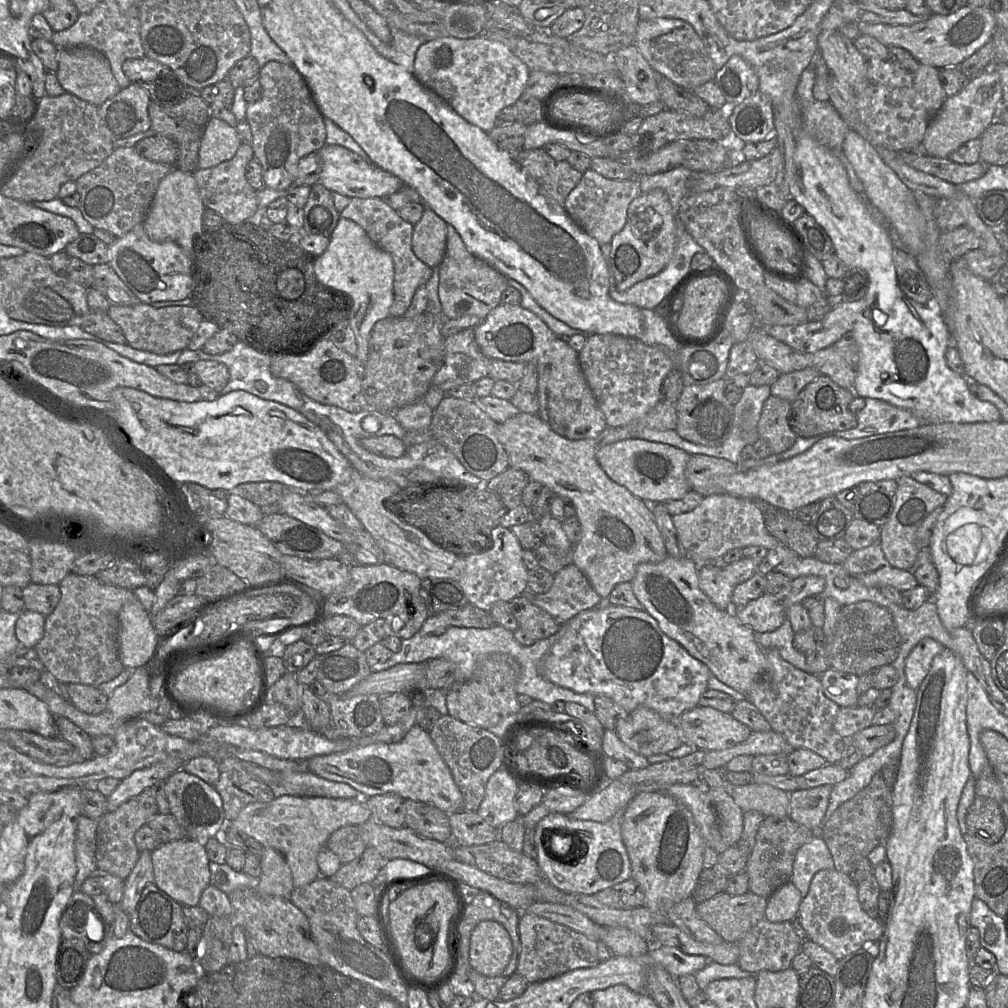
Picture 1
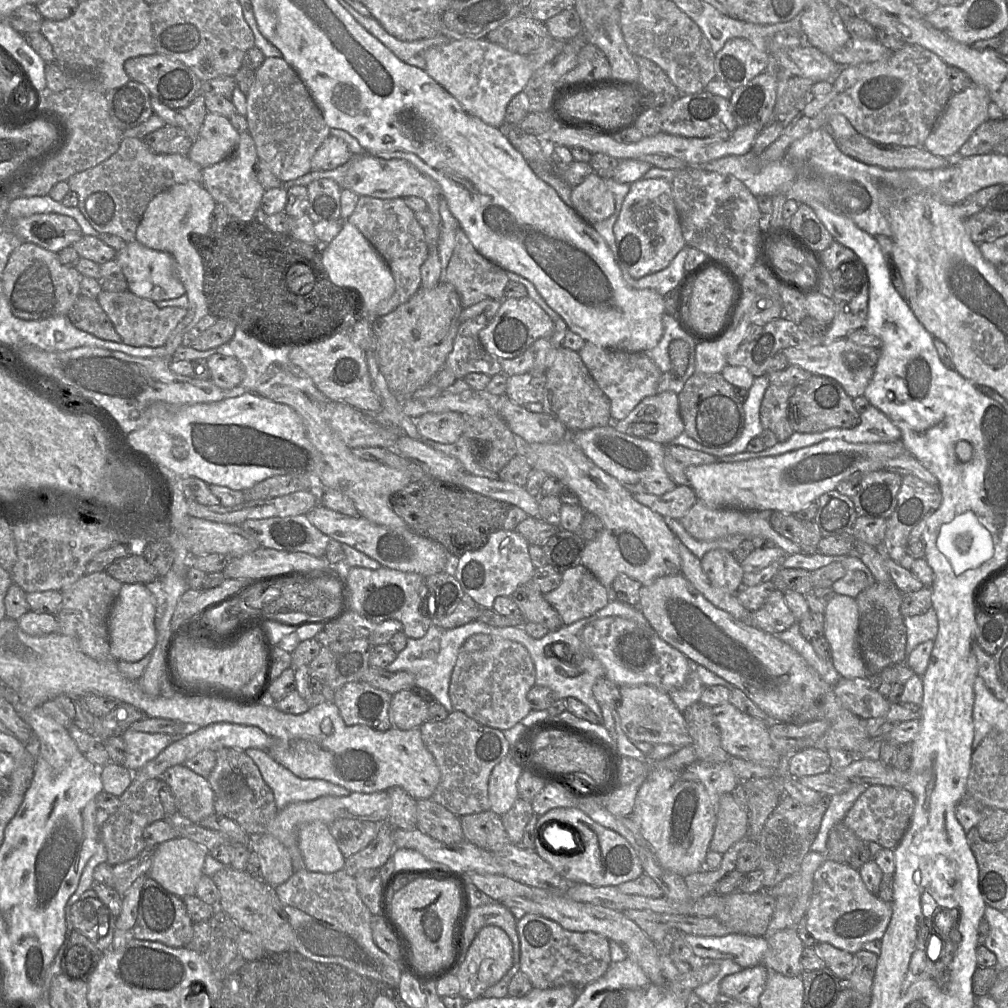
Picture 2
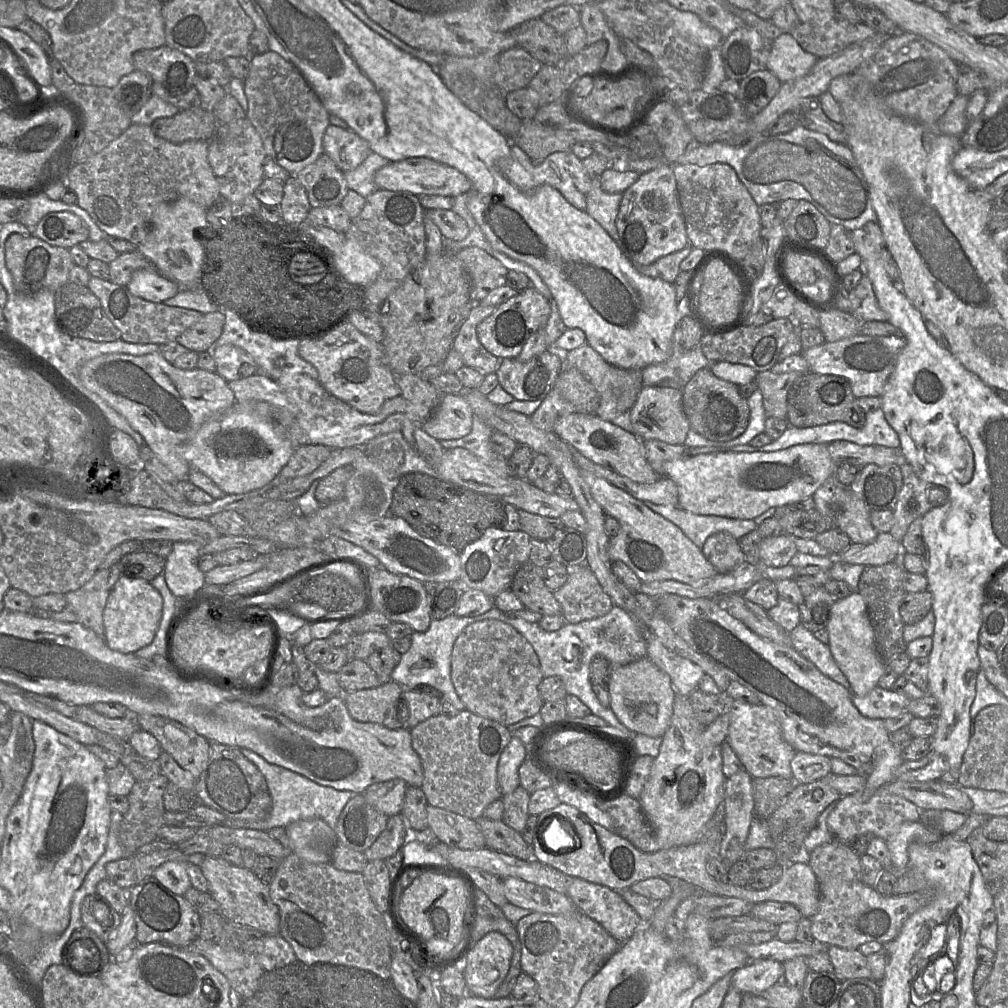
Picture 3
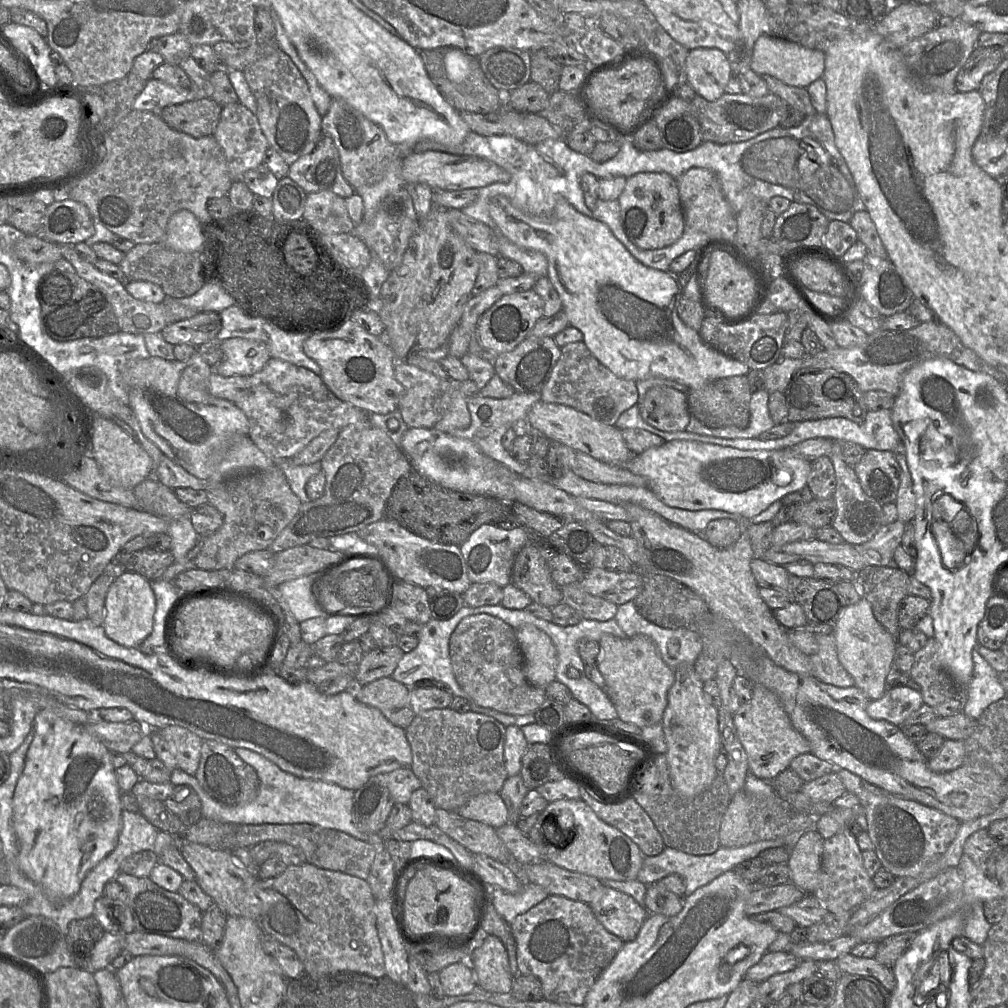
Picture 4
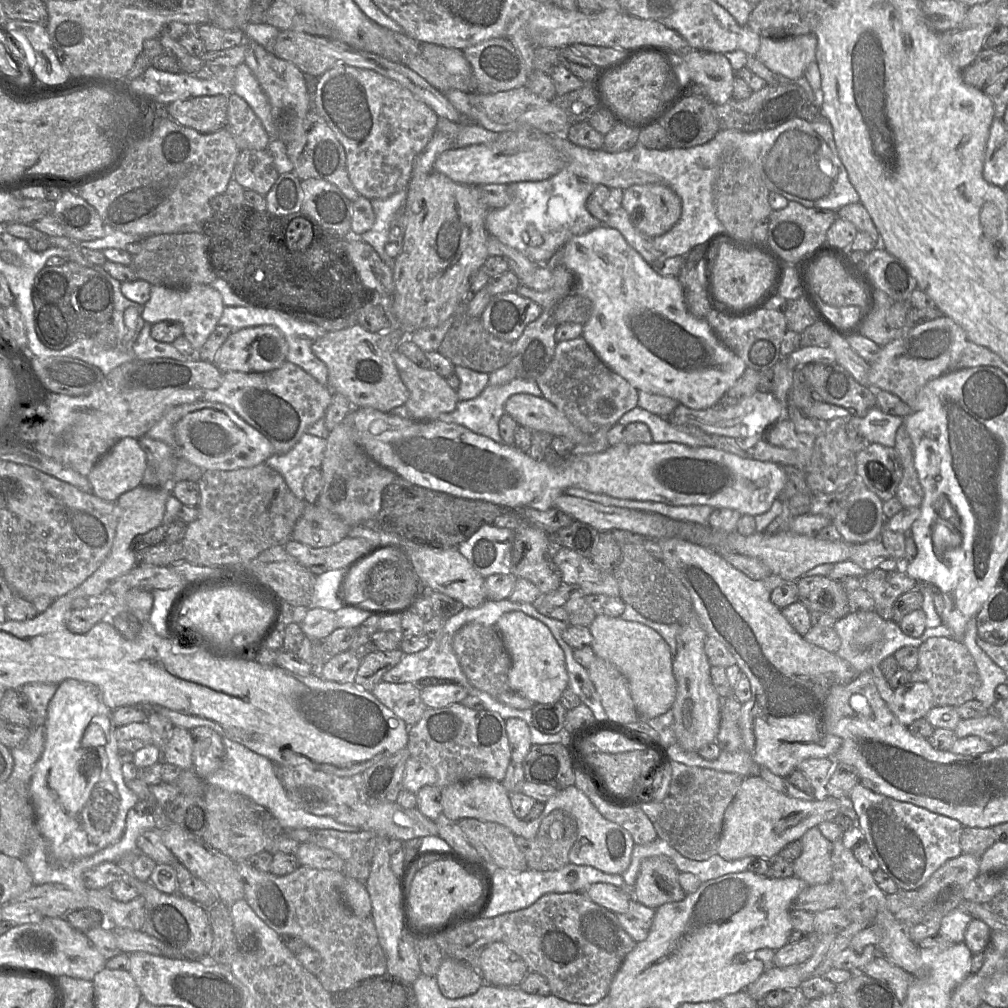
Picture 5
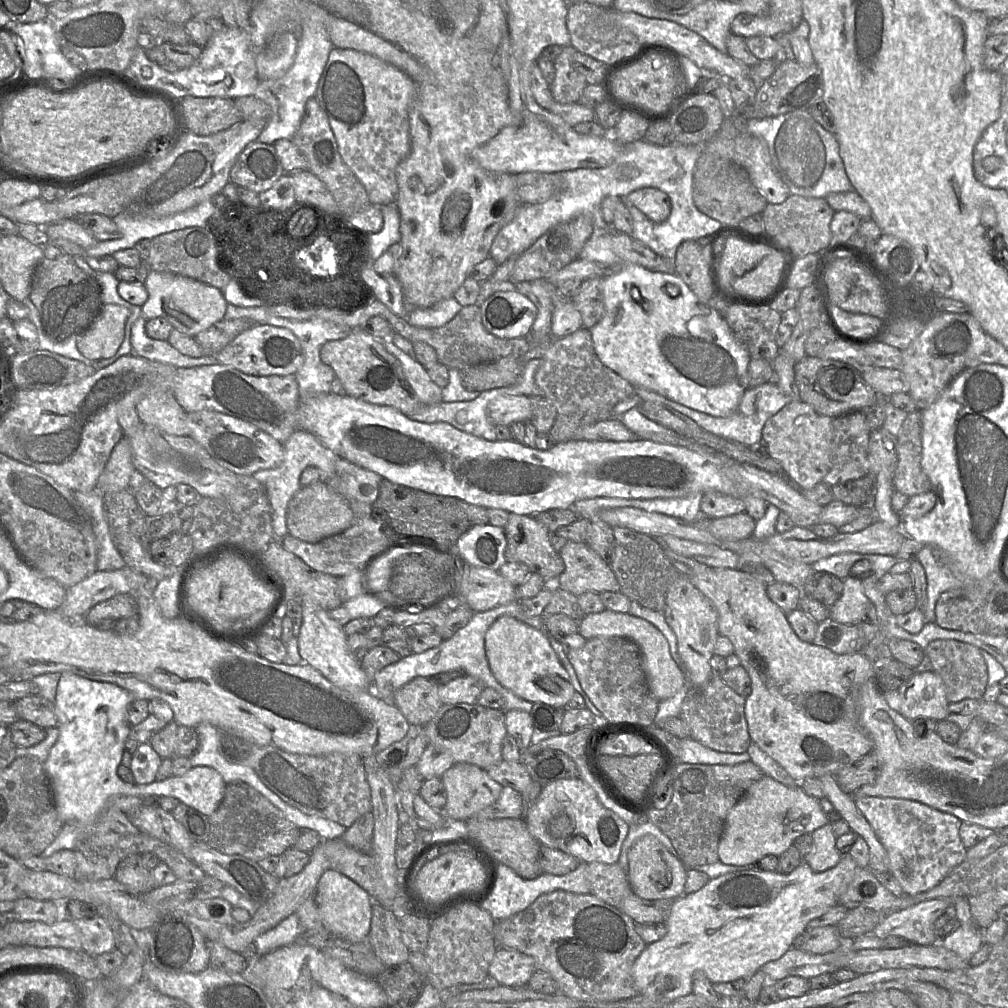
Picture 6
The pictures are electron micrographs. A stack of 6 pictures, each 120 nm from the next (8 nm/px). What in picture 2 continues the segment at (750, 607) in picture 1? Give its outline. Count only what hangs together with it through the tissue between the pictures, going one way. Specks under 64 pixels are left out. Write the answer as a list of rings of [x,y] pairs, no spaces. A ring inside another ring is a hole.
[[[774,590],[758,610],[751,613],[750,623],[761,630],[779,634],[797,620],[784,600],[784,594]]]

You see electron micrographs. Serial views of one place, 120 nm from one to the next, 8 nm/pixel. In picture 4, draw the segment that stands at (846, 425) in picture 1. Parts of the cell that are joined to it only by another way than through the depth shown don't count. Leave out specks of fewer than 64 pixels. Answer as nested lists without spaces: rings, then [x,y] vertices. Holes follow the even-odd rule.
[[[808,367],[793,376],[785,391],[788,407],[787,422],[843,417],[855,423],[863,423],[867,415],[864,392],[848,374],[827,367]]]

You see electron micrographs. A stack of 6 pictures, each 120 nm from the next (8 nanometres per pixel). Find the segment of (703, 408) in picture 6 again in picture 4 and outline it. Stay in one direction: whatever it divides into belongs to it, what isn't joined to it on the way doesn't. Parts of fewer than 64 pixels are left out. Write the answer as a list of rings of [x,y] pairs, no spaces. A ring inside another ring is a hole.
[[[503,196],[493,198],[489,204],[489,213],[495,223],[495,229],[505,236],[512,243],[531,250],[542,252],[548,260],[548,277],[556,291],[558,292],[562,303],[563,311],[567,315],[570,326],[579,329],[583,334],[583,342],[596,359],[612,371],[616,376],[632,381],[640,381],[650,378],[663,378],[676,381],[688,387],[689,390],[700,389],[708,383],[733,376],[745,376],[750,371],[749,367],[735,359],[732,359],[712,347],[708,346],[700,337],[698,331],[688,327],[683,323],[677,313],[677,307],[680,301],[681,289],[676,279],[678,274],[663,272],[640,263],[626,247],[615,237],[610,228],[601,221],[583,215],[578,212],[565,198],[557,197],[552,210],[549,213],[540,213],[538,215],[529,214],[515,205],[509,199]]]

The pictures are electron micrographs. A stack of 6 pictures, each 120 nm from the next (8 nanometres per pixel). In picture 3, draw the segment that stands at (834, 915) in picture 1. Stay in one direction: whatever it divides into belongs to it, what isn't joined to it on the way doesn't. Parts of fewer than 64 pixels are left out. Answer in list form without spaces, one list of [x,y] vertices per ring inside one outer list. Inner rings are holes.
[[[835,838],[811,851],[808,865],[819,885],[819,907],[811,917],[811,933],[825,945],[858,949],[867,942],[887,944],[897,937],[906,919],[932,899],[932,893],[881,895],[861,881],[861,857],[848,843]]]

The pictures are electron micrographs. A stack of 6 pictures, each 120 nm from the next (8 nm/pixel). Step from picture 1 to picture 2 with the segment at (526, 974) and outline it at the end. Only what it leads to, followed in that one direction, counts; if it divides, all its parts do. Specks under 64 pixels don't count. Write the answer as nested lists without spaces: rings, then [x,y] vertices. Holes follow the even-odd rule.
[[[526,913],[516,919],[520,941],[519,971],[530,980],[533,988],[549,989],[560,986],[585,987],[602,977],[611,964],[609,940],[594,932],[573,932],[539,914]]]

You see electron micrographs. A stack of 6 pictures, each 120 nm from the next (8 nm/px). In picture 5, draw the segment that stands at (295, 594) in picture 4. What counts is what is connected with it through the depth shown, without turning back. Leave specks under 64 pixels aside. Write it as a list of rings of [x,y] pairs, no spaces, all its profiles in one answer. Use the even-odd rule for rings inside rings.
[[[336,569],[316,576],[308,609],[324,608],[335,612],[344,606],[340,598],[342,573],[343,569]]]

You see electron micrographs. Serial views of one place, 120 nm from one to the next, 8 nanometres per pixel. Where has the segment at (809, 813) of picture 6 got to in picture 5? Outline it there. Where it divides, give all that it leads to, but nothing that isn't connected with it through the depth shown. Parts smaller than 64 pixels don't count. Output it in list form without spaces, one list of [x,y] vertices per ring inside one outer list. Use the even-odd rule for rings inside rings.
[[[747,776],[724,813],[717,853],[728,861],[745,857],[773,859],[782,848],[799,840],[810,828],[823,821],[833,821],[839,810],[840,799],[829,796],[819,796],[810,801],[791,798],[773,789],[761,776]]]

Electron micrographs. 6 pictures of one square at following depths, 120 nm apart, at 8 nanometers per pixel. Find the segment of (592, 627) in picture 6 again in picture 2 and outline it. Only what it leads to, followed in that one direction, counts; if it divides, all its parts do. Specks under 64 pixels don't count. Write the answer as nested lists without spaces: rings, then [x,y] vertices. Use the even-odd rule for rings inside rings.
[[[642,684],[621,686],[620,695],[616,711],[621,729],[630,740],[647,742],[652,745],[667,744],[677,748],[691,744],[683,714],[677,709],[668,692]]]

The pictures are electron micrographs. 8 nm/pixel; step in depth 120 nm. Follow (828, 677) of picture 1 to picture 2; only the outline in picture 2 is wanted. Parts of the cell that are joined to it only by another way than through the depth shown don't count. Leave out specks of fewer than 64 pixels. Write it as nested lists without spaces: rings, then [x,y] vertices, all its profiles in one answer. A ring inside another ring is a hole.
[[[841,677],[833,691],[845,708],[863,719],[886,716],[891,705],[886,696],[873,688],[870,677]]]

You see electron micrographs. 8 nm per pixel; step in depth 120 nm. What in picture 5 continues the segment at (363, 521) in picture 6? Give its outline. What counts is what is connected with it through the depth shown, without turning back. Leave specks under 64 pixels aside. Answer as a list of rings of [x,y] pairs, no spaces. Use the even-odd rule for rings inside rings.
[[[347,536],[332,546],[322,548],[313,548],[289,538],[284,547],[303,567],[318,576],[330,570],[343,569],[371,545],[366,539]]]

